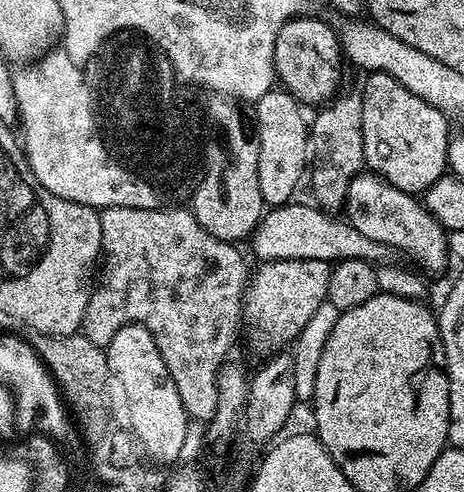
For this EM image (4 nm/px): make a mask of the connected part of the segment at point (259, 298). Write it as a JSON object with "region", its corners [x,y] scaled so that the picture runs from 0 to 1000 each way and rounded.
{"region":[[[582,528],[541,555],[526,589],[522,659],[552,715],[593,720],[619,709],[707,606],[716,537],[705,528]]]}

